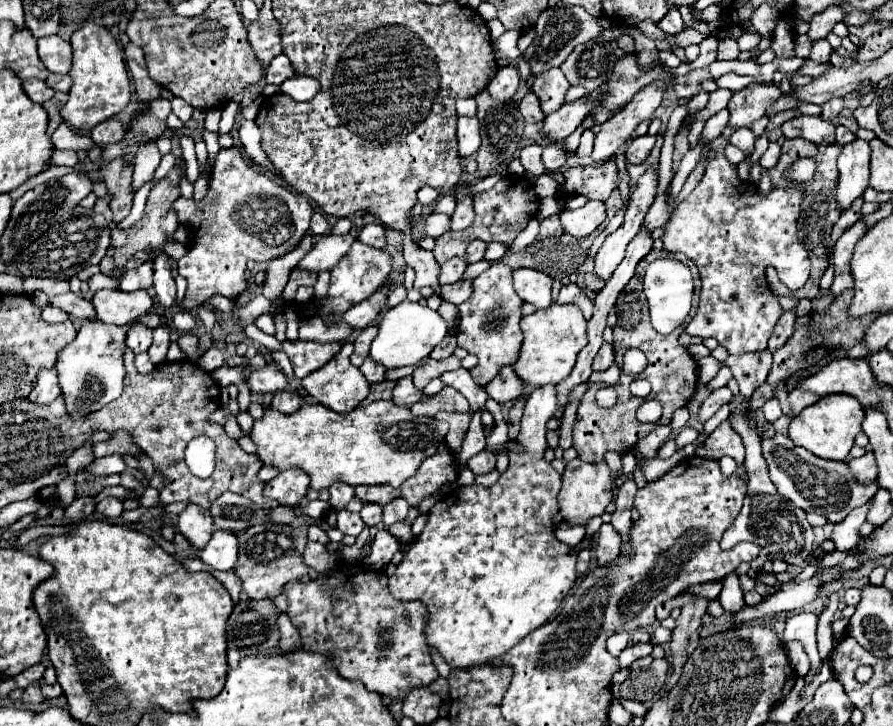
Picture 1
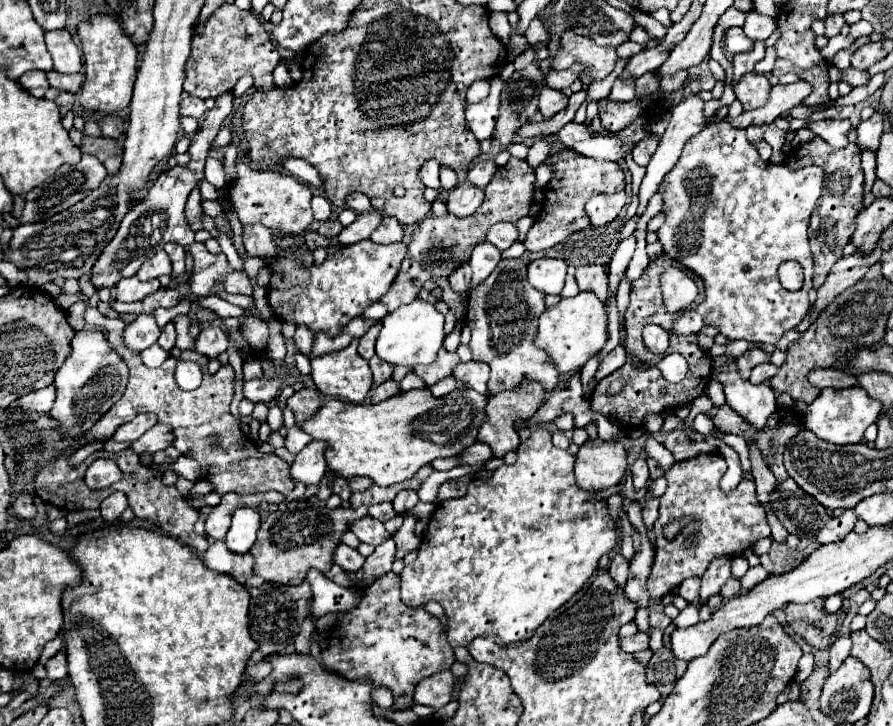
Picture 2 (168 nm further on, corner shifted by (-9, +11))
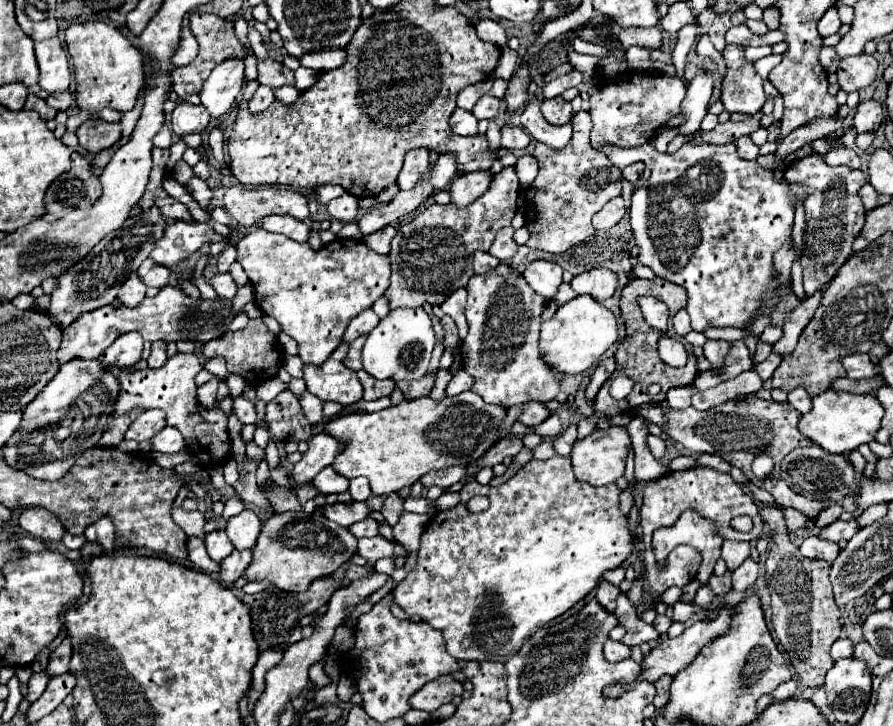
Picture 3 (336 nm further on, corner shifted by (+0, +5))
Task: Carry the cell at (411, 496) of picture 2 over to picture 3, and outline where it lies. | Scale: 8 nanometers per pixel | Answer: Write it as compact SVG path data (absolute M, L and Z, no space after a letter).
M393 492L385 498L383 508L381 508L381 516L385 518L385 522L389 526L395 526L397 520L401 518L401 514L403 514L403 498L399 492Z

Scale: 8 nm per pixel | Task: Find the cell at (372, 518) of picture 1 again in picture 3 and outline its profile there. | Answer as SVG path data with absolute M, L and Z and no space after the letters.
M367 518L367 520L361 520L357 524L353 524L349 528L353 532L355 538L363 538L363 536L377 536L379 534L379 522L375 518Z

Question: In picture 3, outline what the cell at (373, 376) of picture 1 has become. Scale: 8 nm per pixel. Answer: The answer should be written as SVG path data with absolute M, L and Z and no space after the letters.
M359 370L357 374L359 374L359 380L361 380L363 388L365 388L363 400L377 400L381 396L389 396L391 390L395 388L395 380L391 380L391 378L389 380L377 380L365 370Z

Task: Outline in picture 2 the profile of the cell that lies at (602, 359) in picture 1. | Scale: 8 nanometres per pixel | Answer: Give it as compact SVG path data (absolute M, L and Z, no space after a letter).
M616 346L598 366L598 372L596 372L596 380L602 380L606 378L608 374L612 374L614 370L618 370L622 364L626 362L626 352L624 352L624 346Z

